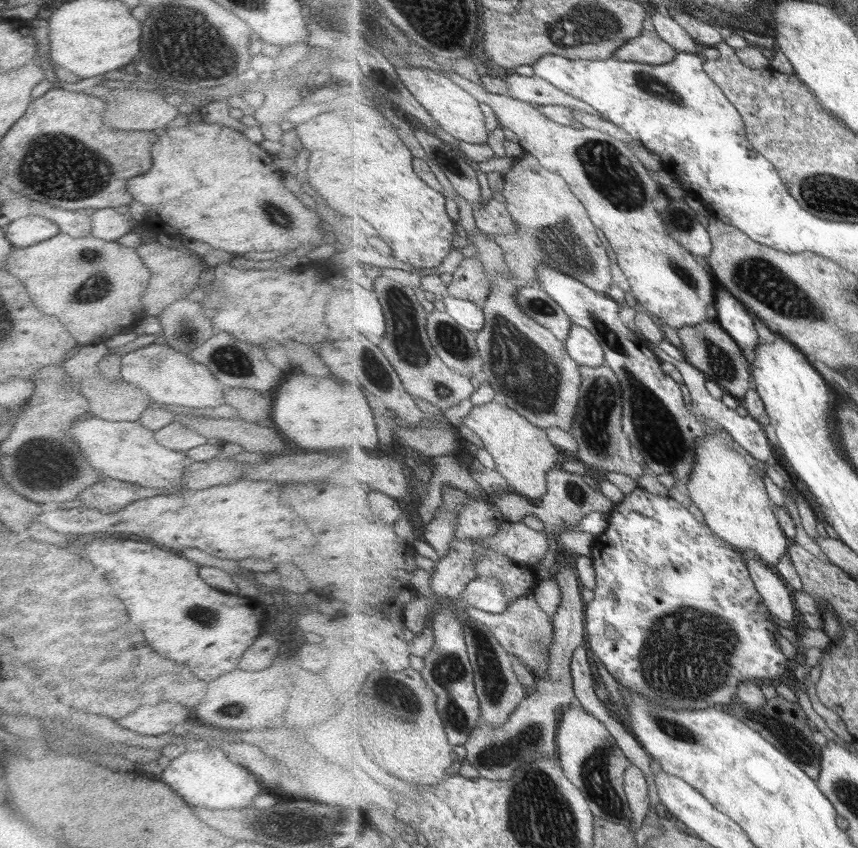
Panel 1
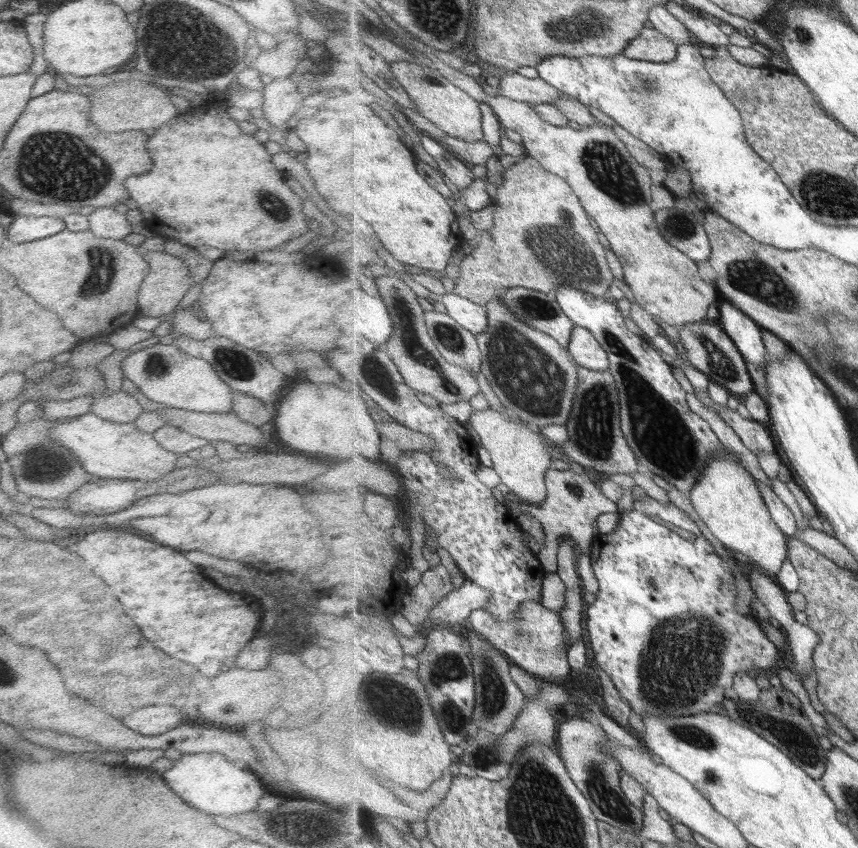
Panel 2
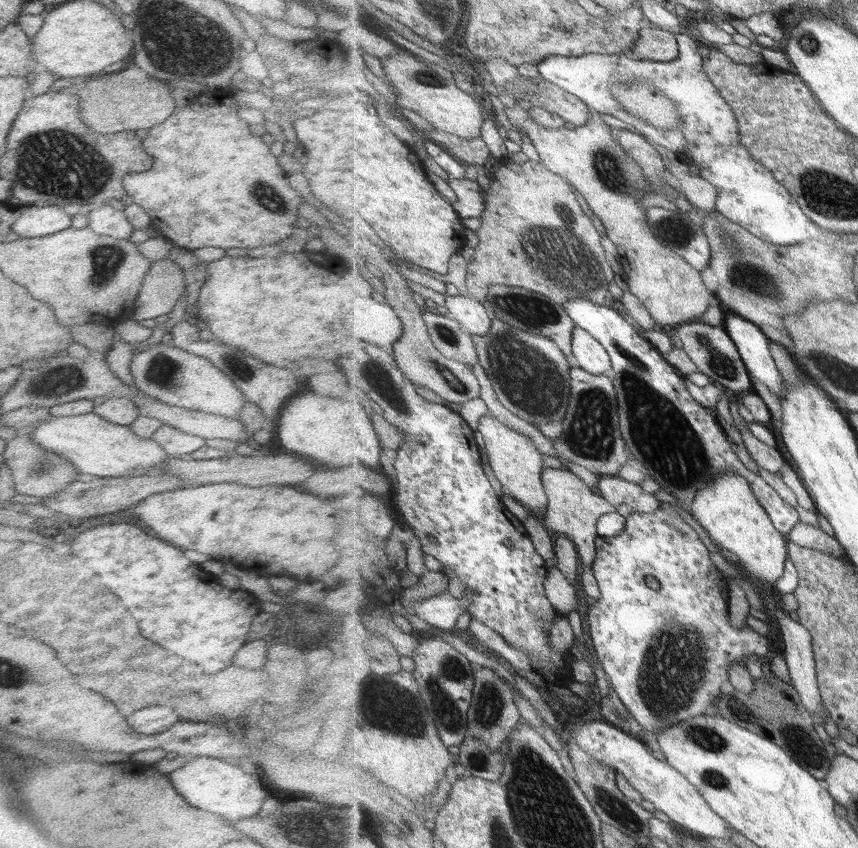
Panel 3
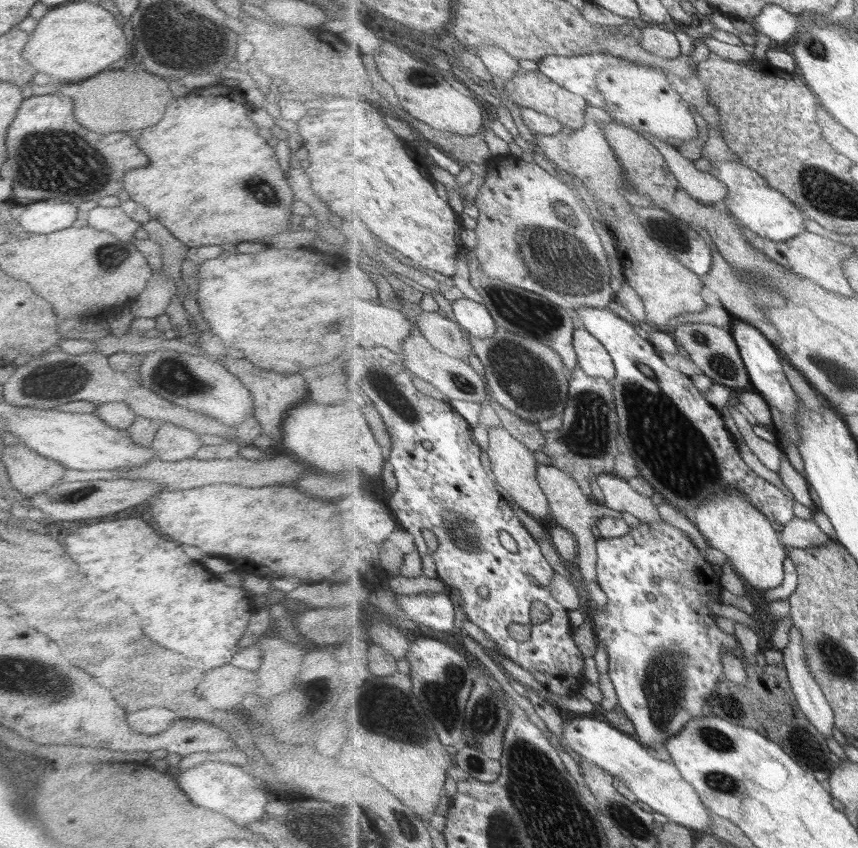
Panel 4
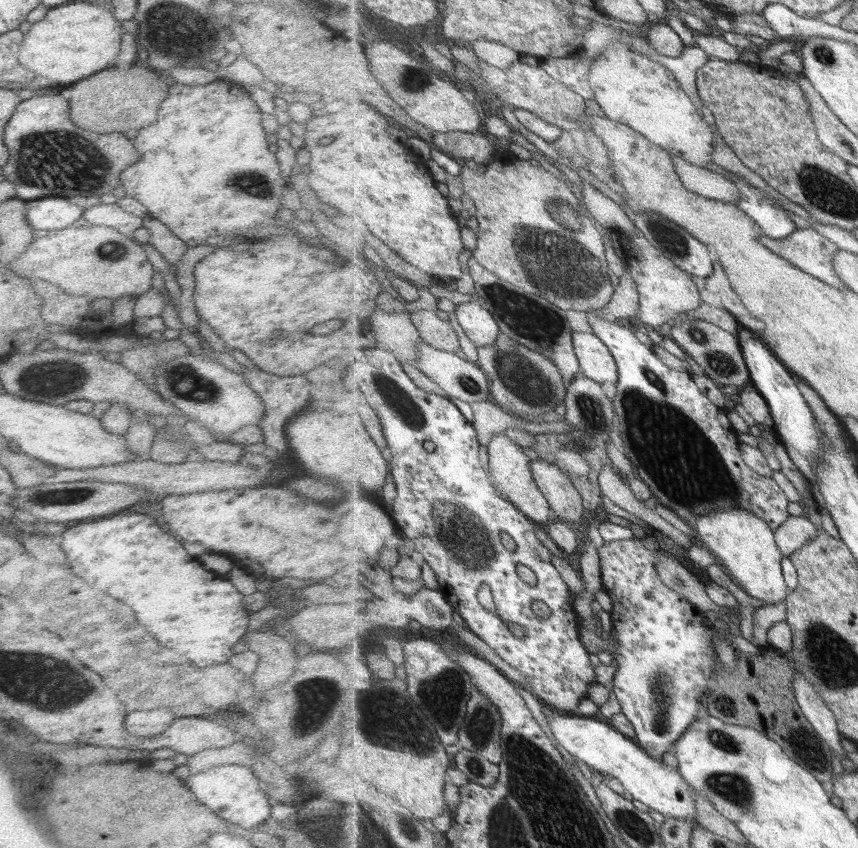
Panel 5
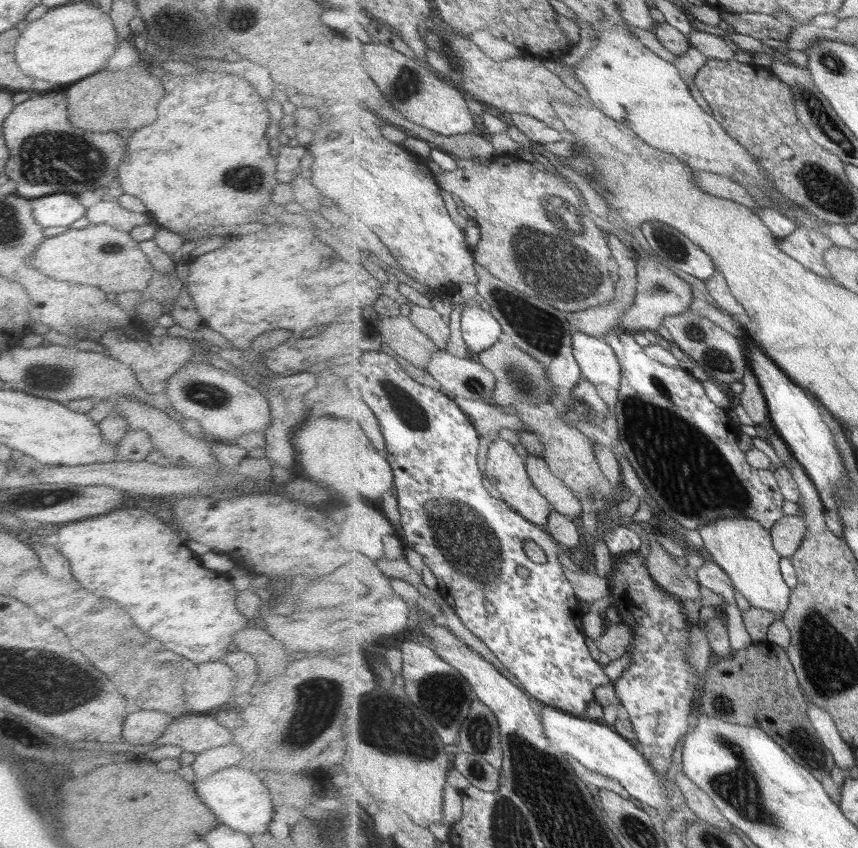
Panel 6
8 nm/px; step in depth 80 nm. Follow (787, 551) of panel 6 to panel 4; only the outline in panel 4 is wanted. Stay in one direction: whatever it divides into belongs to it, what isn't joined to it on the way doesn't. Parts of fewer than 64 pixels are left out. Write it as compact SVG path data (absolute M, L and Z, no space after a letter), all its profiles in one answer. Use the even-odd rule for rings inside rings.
M795 518L780 535L783 544L789 550L793 547L805 549L832 542L832 539L817 526L813 519L803 520L802 518Z

